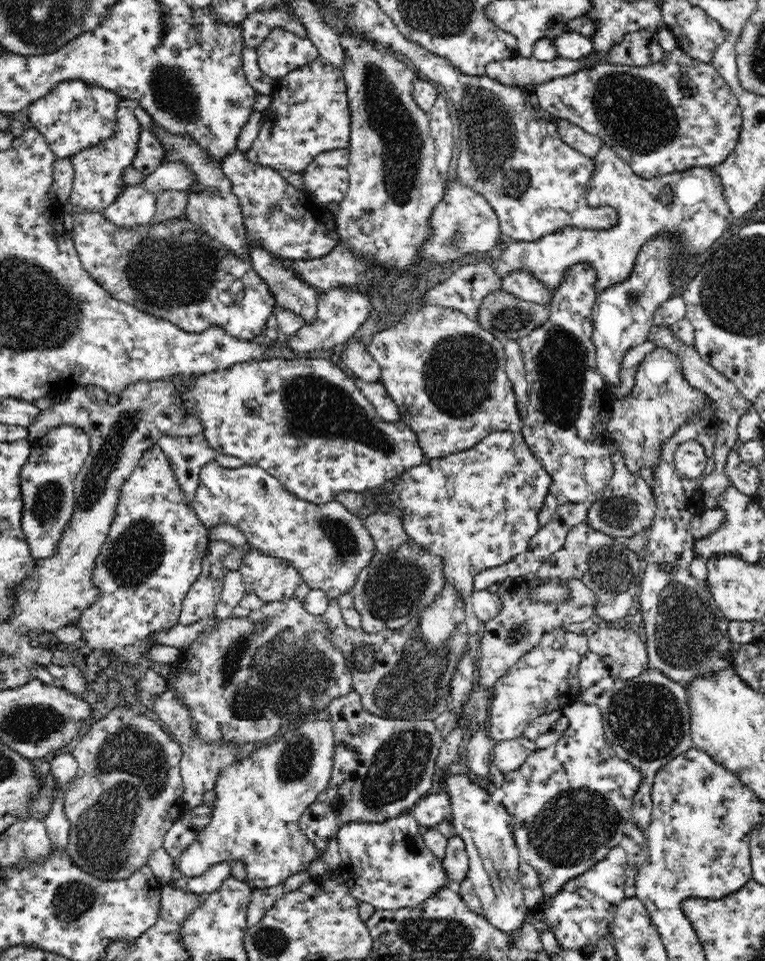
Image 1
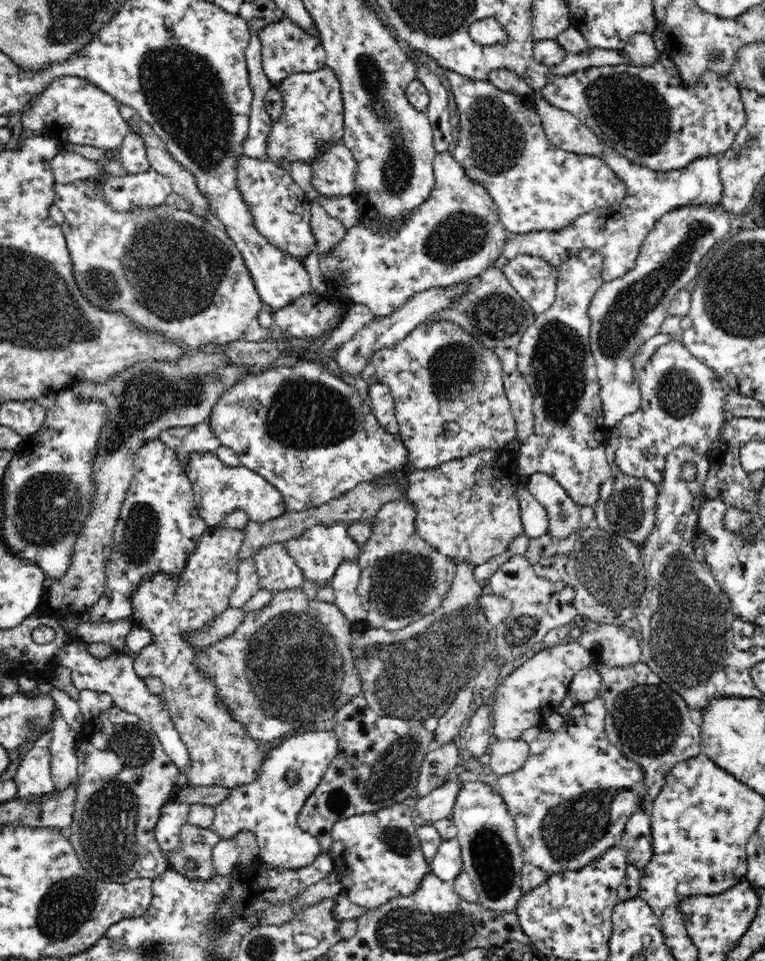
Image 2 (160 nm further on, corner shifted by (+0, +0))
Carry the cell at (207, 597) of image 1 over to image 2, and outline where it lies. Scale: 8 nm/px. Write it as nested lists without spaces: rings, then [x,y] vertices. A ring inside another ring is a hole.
[[[223,524],[215,525],[214,527],[208,527],[201,534],[201,536],[195,541],[194,549],[192,554],[186,560],[185,570],[181,572],[180,575],[164,575],[164,574],[154,574],[150,575],[148,581],[142,582],[137,590],[133,593],[132,596],[132,605],[133,605],[133,616],[136,616],[136,623],[134,627],[140,629],[146,629],[150,632],[152,636],[152,643],[148,646],[141,648],[133,657],[133,667],[134,672],[141,679],[145,679],[150,676],[158,676],[160,680],[165,685],[165,690],[162,692],[163,702],[166,703],[167,710],[170,711],[171,719],[174,721],[175,727],[178,729],[178,732],[181,735],[183,743],[187,746],[187,751],[189,752],[188,756],[188,766],[186,770],[185,780],[187,784],[197,786],[204,785],[220,785],[226,788],[232,788],[235,785],[245,785],[250,784],[256,777],[256,773],[259,771],[260,765],[267,759],[267,754],[264,751],[264,747],[260,744],[260,741],[252,738],[249,735],[249,732],[246,730],[246,727],[242,723],[239,723],[235,720],[235,716],[231,713],[230,708],[219,698],[218,691],[215,688],[215,683],[211,679],[208,679],[207,676],[204,676],[198,667],[195,666],[195,654],[202,649],[202,647],[196,647],[192,643],[192,635],[195,635],[198,631],[203,631],[209,624],[214,622],[214,619],[221,615],[229,606],[229,598],[231,592],[236,588],[238,584],[238,569],[239,562],[241,558],[239,557],[239,550],[241,549],[242,543],[247,541],[248,533],[246,528],[230,528],[229,526],[223,526]]]

